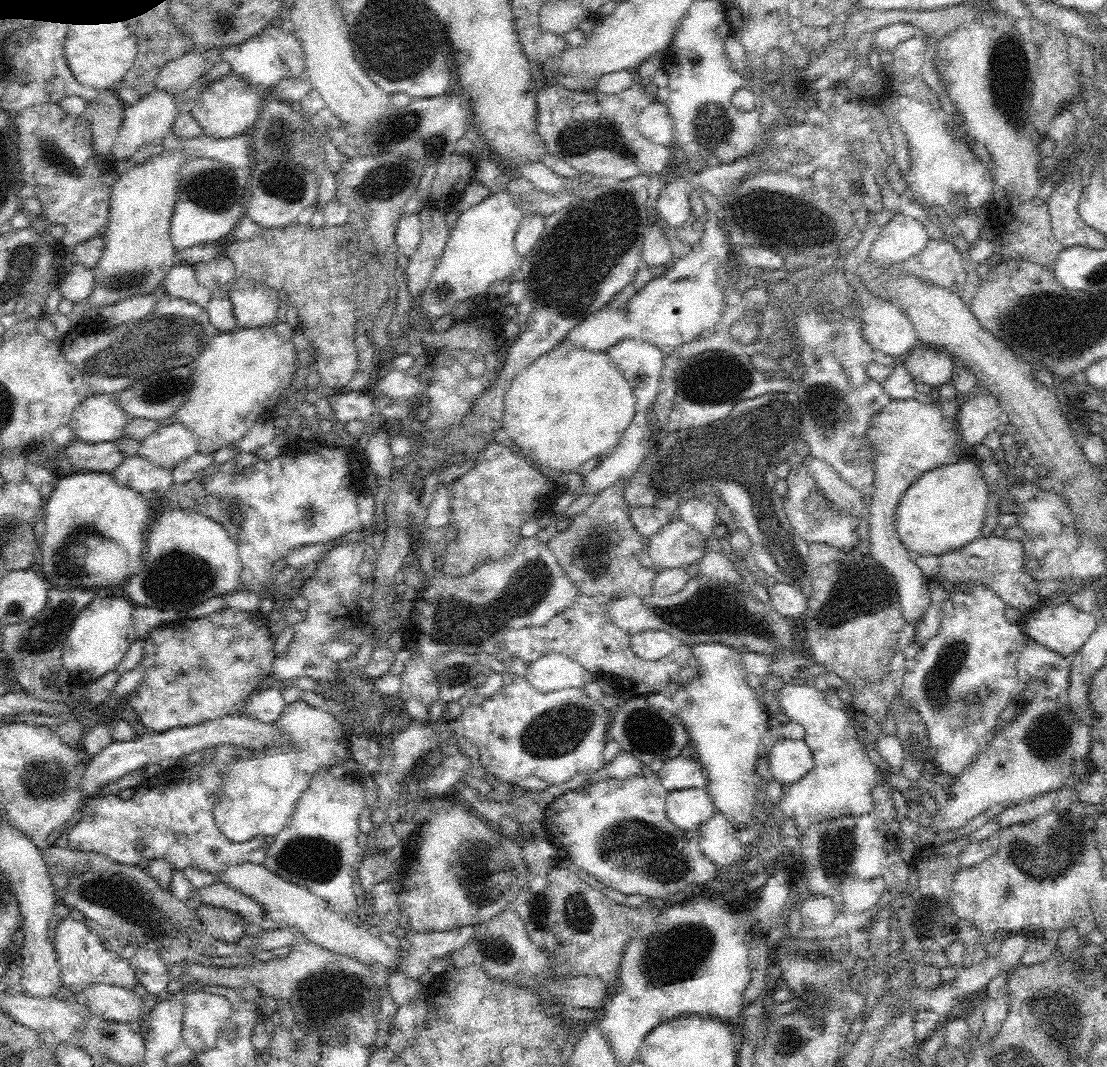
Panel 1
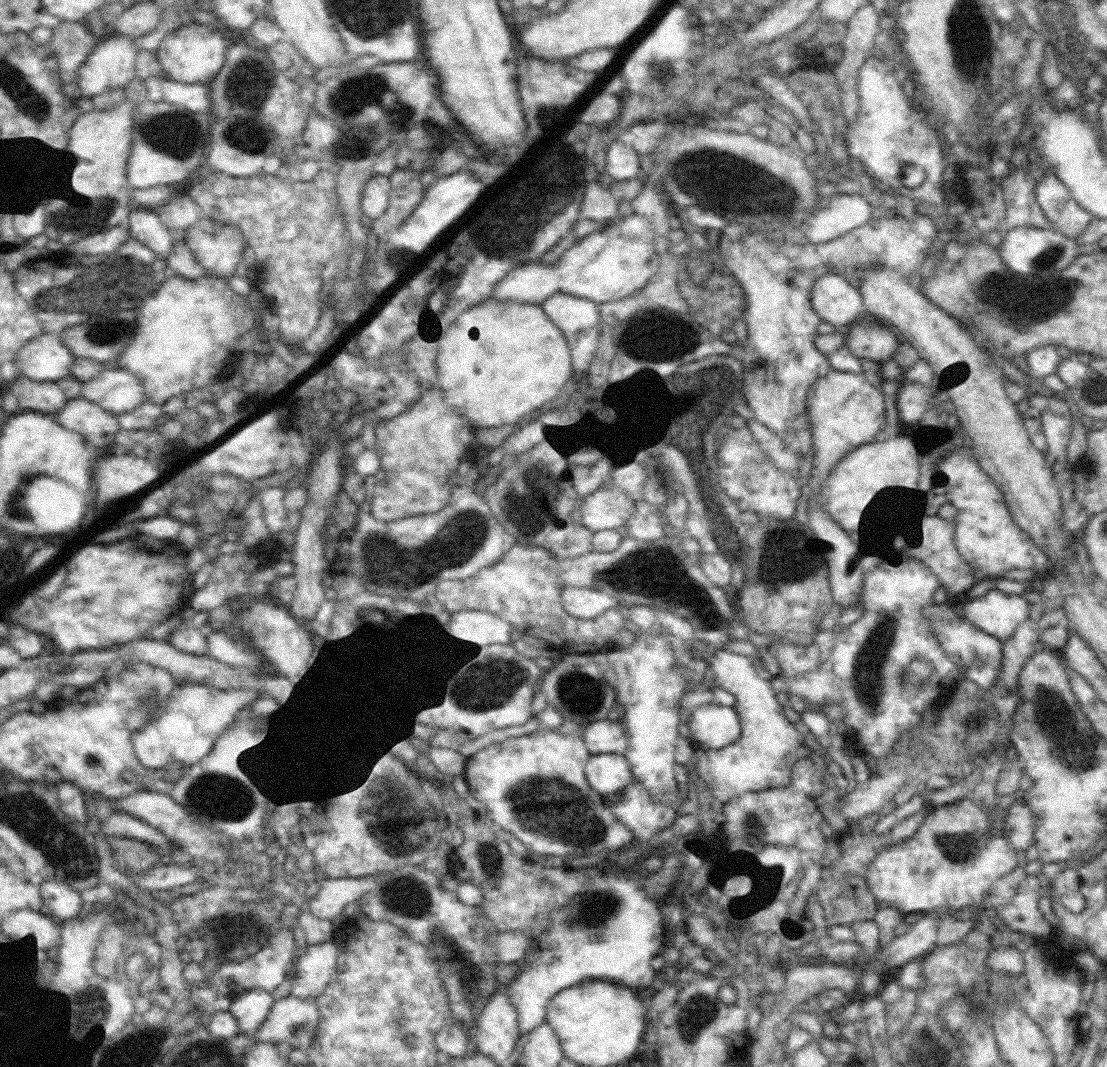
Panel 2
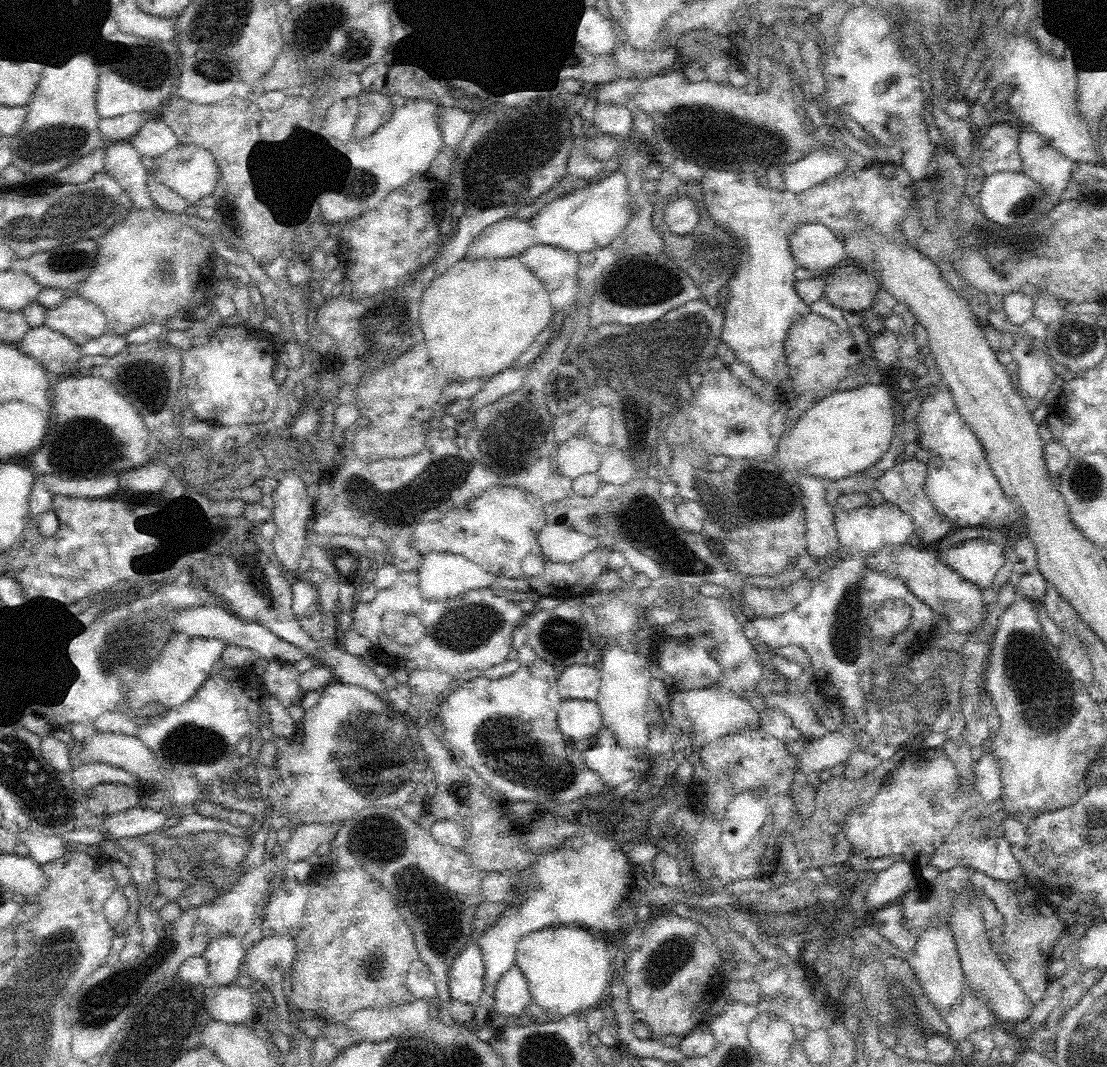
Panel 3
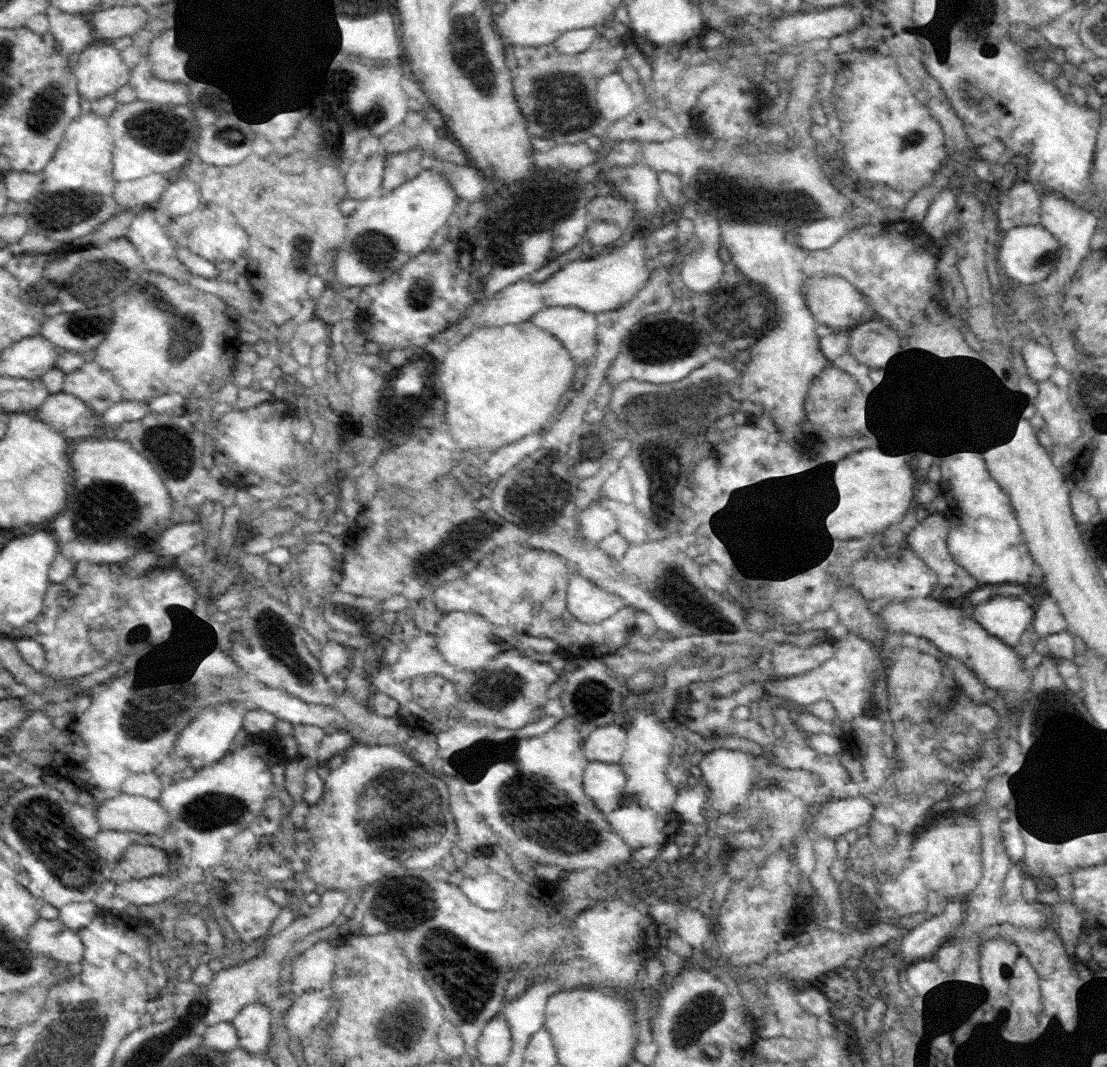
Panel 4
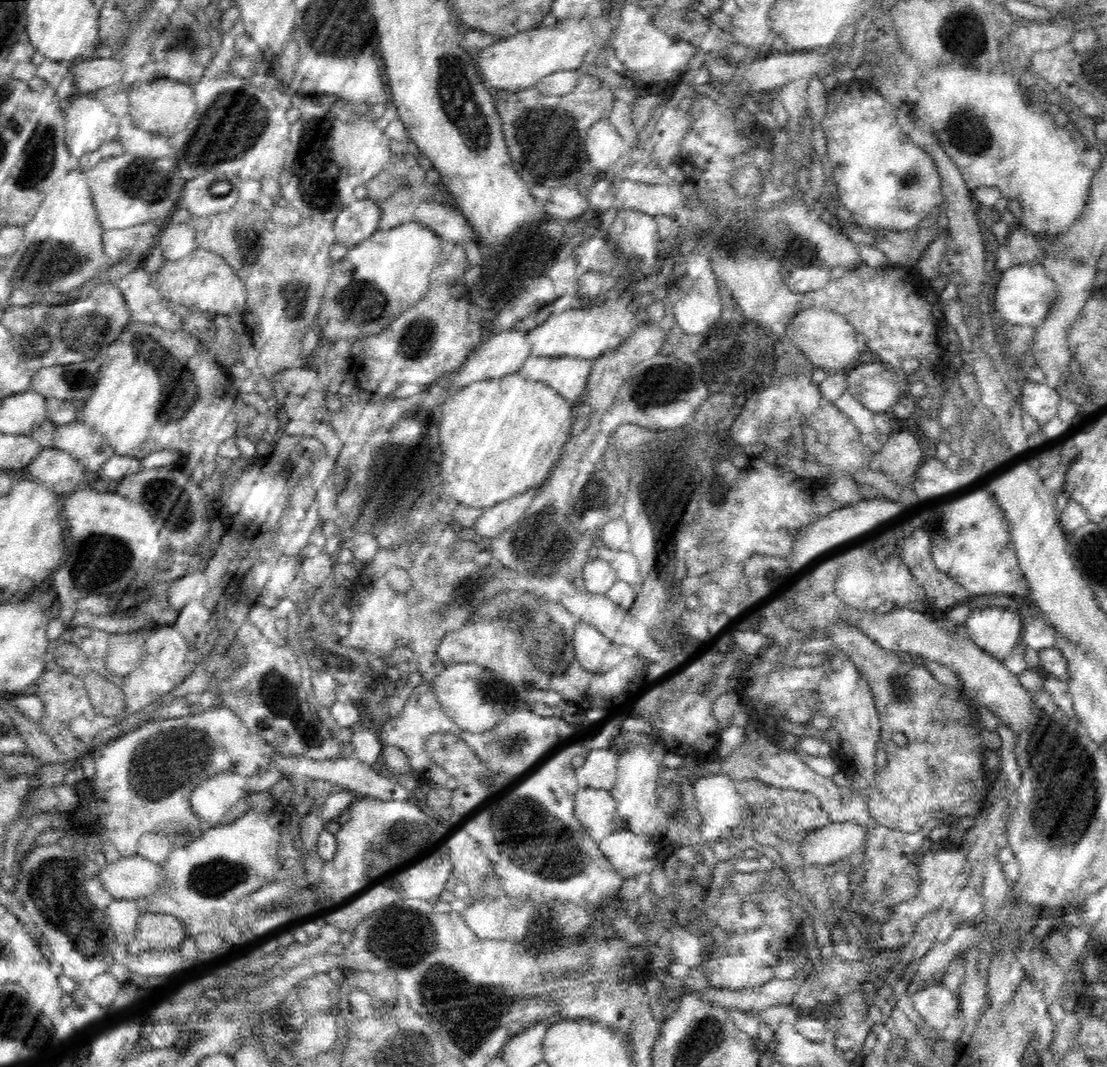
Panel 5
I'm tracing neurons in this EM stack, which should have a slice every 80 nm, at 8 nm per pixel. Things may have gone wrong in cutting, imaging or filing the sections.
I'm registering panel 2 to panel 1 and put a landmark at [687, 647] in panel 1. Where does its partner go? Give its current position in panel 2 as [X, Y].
[618, 608]

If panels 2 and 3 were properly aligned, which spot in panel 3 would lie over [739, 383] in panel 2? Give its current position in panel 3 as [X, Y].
[719, 330]

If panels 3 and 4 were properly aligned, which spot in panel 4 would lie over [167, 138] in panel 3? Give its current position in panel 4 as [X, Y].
[189, 202]

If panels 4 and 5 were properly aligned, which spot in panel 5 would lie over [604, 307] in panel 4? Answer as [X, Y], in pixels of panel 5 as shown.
[602, 353]

